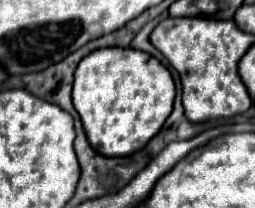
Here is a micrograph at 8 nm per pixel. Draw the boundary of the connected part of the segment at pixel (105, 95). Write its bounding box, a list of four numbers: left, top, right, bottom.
[74,47,174,157]

